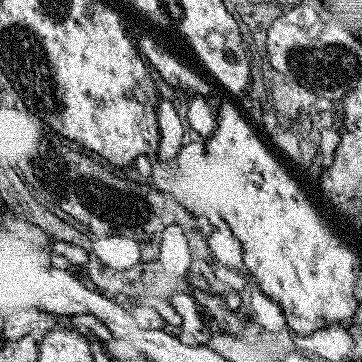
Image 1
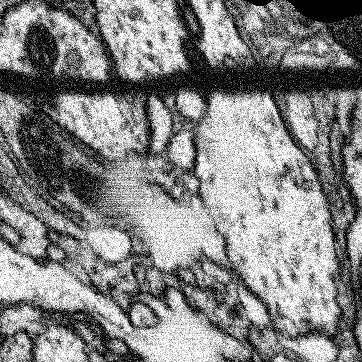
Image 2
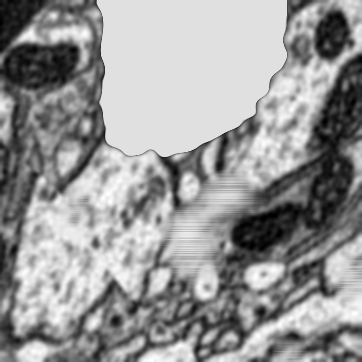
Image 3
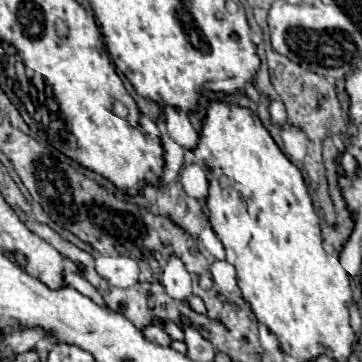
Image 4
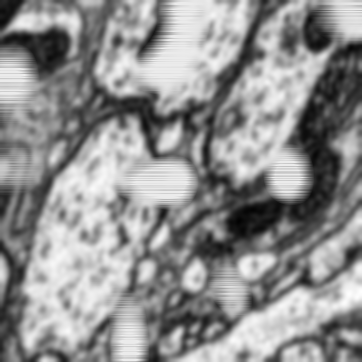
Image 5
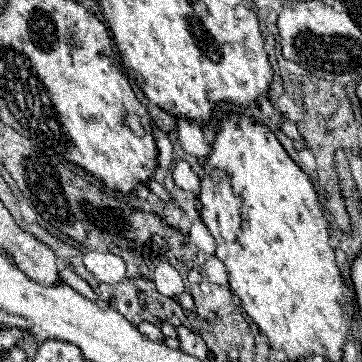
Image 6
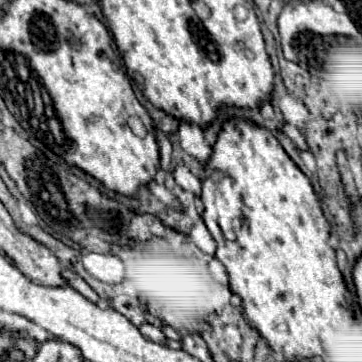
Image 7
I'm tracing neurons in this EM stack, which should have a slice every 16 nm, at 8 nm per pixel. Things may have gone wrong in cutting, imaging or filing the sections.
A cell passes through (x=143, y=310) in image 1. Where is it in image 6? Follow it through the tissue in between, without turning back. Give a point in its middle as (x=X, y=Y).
(x=151, y=332)

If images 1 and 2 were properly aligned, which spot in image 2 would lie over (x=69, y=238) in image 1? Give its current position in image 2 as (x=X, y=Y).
(x=62, y=226)

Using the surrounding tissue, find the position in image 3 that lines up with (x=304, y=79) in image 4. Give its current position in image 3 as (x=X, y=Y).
(x=58, y=97)

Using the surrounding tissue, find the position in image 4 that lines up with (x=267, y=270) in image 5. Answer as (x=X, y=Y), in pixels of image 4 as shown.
(x=104, y=276)

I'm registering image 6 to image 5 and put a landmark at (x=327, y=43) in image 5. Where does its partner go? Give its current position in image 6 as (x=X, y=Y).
(x=34, y=43)

